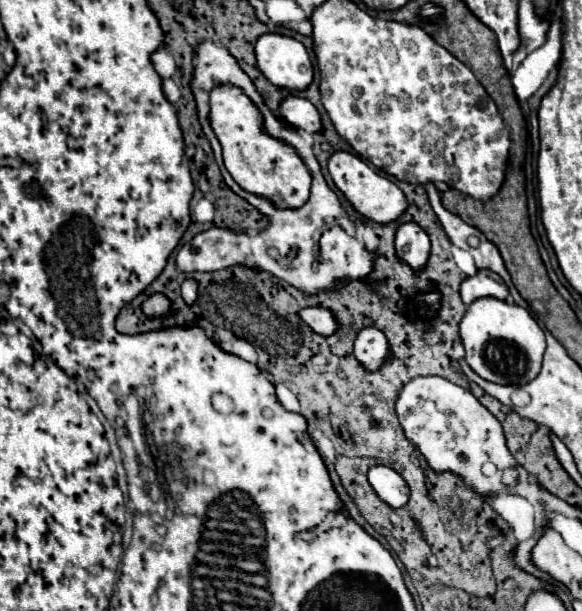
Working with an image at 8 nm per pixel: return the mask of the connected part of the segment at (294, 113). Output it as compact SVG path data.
M289 96L281 102L279 106L279 114L285 118L285 122L289 126L299 126L311 134L319 132L321 130L321 118L319 118L319 112L317 108L305 100L305 98L299 98L299 96Z

